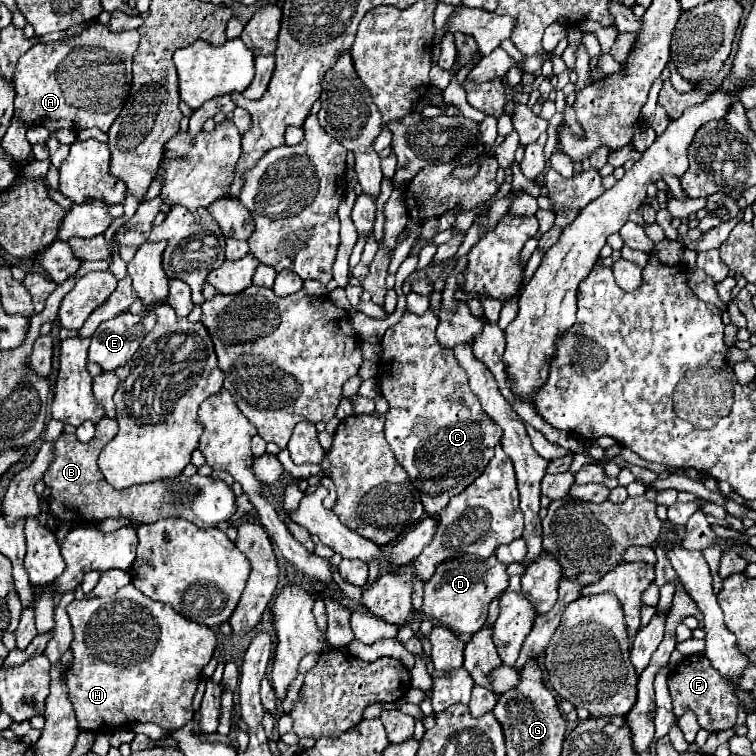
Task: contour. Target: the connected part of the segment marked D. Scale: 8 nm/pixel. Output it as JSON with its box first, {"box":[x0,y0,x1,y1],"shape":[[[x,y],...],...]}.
{"box":[422,556,508,634],"shape":[[[458,556],[438,566],[436,574],[430,578],[430,582],[424,584],[424,604],[422,612],[428,616],[434,624],[442,624],[450,628],[456,634],[478,632],[486,618],[488,618],[488,606],[490,602],[502,594],[508,588],[508,572],[502,562],[498,562],[496,556],[490,556],[486,560],[478,556]]]}

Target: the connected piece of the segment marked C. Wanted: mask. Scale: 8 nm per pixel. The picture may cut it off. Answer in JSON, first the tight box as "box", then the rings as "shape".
{"box":[378,312,502,516],"shape":[[[406,312],[400,322],[386,330],[382,338],[382,358],[378,368],[378,384],[382,396],[388,400],[390,410],[386,414],[386,440],[396,460],[404,466],[414,488],[420,492],[426,514],[434,516],[446,508],[448,500],[470,486],[486,468],[494,456],[494,446],[502,438],[502,428],[496,426],[480,408],[476,394],[468,386],[468,376],[458,364],[452,350],[440,348],[436,340],[438,316],[424,312],[422,316]]]}

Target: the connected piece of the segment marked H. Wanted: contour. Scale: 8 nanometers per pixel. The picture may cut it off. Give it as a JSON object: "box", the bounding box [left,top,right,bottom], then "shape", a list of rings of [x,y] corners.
{"box":[66,584,216,730],"shape":[[[128,584],[110,598],[72,600],[68,616],[74,630],[74,664],[66,672],[70,700],[76,710],[78,728],[118,728],[134,722],[154,722],[164,730],[182,728],[192,720],[192,696],[200,682],[200,670],[210,662],[216,648],[216,634],[204,624],[182,618],[170,606],[144,596]]]}

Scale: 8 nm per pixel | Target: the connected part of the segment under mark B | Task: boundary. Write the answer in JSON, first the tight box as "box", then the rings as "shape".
{"box":[44,418,234,528],"shape":[[[104,418],[96,426],[96,436],[82,444],[74,434],[62,434],[54,444],[54,460],[44,474],[46,486],[50,486],[50,512],[60,522],[70,524],[94,524],[102,518],[130,518],[138,524],[150,524],[170,516],[182,516],[200,528],[212,528],[226,522],[234,510],[234,492],[222,480],[204,478],[194,474],[186,478],[184,474],[176,480],[164,480],[164,484],[140,484],[136,488],[126,488],[124,492],[112,488],[98,468],[97,459],[106,442],[110,442],[118,432],[114,418]]]}

